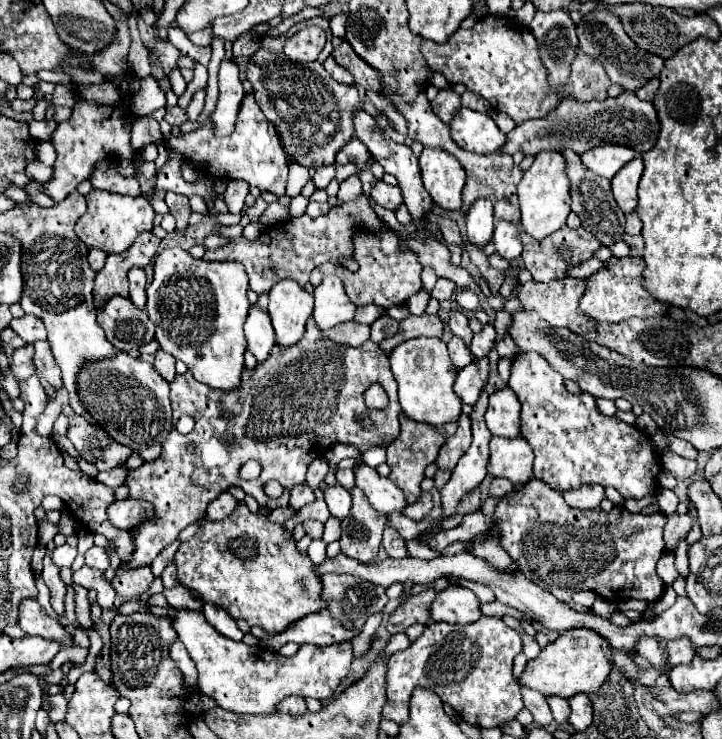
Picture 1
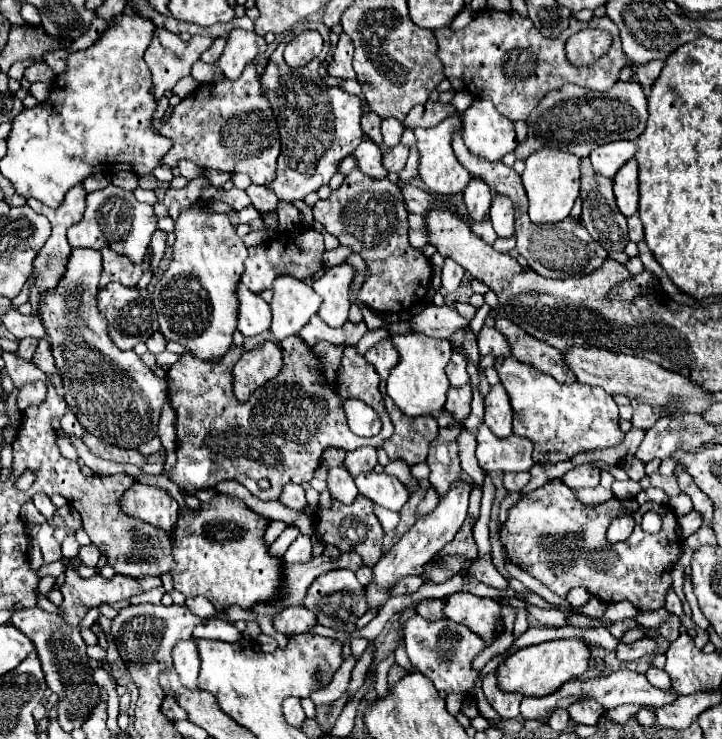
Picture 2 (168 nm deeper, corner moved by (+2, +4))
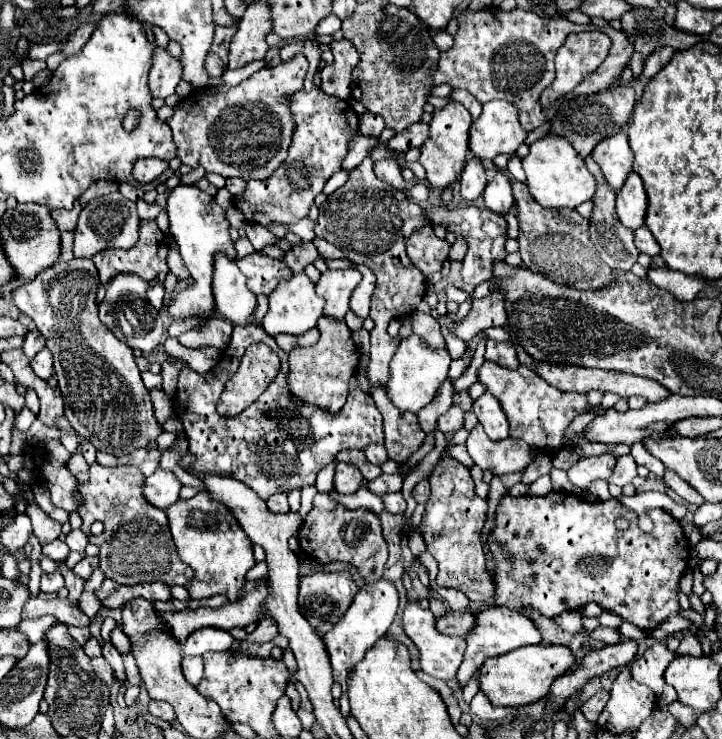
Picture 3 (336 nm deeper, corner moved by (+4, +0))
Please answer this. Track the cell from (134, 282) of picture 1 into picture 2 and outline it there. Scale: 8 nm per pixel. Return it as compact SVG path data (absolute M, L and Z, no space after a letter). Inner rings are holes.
M108 185L100 191L88 193L84 217L80 223L70 227L68 239L70 239L70 247L74 249L76 247L84 247L84 249L110 247L112 251L130 257L134 263L140 263L150 245L152 233L156 231L156 223L158 223L158 217L154 215L152 205L140 203L130 191L124 191L116 185Z

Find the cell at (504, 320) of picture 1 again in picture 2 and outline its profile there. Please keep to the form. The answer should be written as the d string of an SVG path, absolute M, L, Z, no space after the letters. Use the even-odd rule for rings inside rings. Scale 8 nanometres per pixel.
M500 317L496 319L496 329L502 331L512 347L512 355L516 359L520 359L522 363L528 363L540 371L544 371L546 375L552 375L556 381L562 383L574 383L574 373L566 367L564 359L562 359L562 351L540 343L538 339L530 337L526 331L522 331L518 325L514 325L512 321Z

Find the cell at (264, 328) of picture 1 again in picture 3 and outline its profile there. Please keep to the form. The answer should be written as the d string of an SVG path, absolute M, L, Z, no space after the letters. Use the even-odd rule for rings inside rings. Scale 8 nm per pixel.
M216 255L212 289L216 297L216 309L224 319L234 325L256 325L256 295L246 287L246 279L236 263L228 261L224 255Z

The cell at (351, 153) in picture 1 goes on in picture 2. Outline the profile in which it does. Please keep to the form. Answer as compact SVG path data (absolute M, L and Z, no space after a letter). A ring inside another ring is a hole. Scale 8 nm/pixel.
M370 139L362 141L358 145L358 149L354 151L354 157L358 161L358 169L364 171L366 175L370 175L374 179L388 177L388 171L382 165L382 151L374 141L370 141Z

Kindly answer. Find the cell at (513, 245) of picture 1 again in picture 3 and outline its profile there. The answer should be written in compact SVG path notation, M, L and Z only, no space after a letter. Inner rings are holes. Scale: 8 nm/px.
M490 175L490 183L484 191L484 203L500 217L506 217L506 213L514 207L512 187L504 175Z

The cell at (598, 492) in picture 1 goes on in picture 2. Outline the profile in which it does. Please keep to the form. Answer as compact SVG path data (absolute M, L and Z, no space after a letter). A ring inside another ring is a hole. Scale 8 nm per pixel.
M578 465L574 469L570 469L564 475L564 483L568 487L596 487L600 483L600 469L596 465Z

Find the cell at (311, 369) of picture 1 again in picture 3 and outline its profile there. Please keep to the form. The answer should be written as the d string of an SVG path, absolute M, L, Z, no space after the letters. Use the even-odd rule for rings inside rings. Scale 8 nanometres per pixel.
M234 327L232 341L224 349L222 359L208 373L196 373L184 367L178 377L178 389L174 393L174 413L182 421L188 451L194 455L190 467L192 475L220 475L232 477L248 485L256 495L268 499L274 493L288 493L292 489L302 489L314 485L318 471L332 463L334 455L344 449L364 449L370 443L382 443L382 415L372 403L372 397L362 391L358 377L350 377L350 395L346 405L338 413L328 413L316 405L296 399L288 385L288 353L276 351L280 355L282 367L270 387L256 399L244 413L236 417L222 417L216 411L220 393L236 371L244 349L254 341L264 341L272 349L276 341L262 331L262 327Z

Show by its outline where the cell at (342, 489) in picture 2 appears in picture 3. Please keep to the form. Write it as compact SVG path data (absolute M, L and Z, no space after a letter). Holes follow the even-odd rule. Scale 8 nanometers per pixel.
M338 463L336 465L336 475L334 475L334 489L340 493L340 495L350 495L354 493L360 483L362 483L362 475L360 471L350 465L350 463Z

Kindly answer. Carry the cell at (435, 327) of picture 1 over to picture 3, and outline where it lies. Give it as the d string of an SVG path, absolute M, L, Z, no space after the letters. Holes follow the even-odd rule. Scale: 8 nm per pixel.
M490 293L484 299L472 299L472 309L462 321L452 321L448 315L440 315L438 323L442 329L452 331L458 339L468 343L480 331L484 331L492 325L504 325L506 323L504 299L500 299L500 295L496 295L496 293Z

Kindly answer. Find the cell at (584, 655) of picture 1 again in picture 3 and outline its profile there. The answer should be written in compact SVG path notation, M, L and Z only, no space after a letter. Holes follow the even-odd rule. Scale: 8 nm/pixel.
M530 645L520 647L512 653L504 653L500 657L486 659L480 667L480 689L488 695L492 705L506 705L506 707L520 707L534 703L550 693L550 687L556 677L570 671L570 667L576 663L576 657L568 647L562 645Z

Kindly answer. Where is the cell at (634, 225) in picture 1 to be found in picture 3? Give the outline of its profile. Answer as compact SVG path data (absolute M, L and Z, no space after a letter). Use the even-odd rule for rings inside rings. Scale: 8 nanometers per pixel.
M642 225L642 227L638 227L638 229L634 231L634 245L636 245L636 249L638 249L640 253L648 253L648 255L652 255L652 257L658 255L658 243L656 243L654 235L648 231L646 225Z

